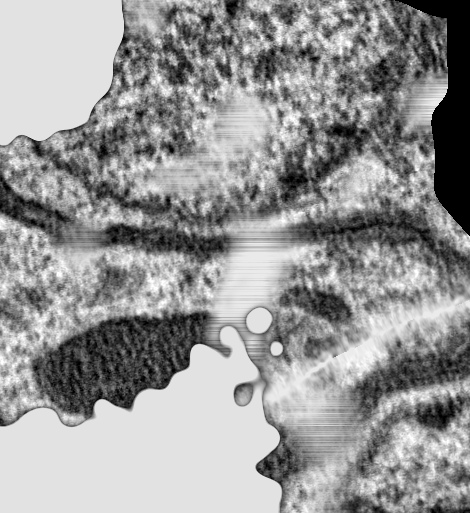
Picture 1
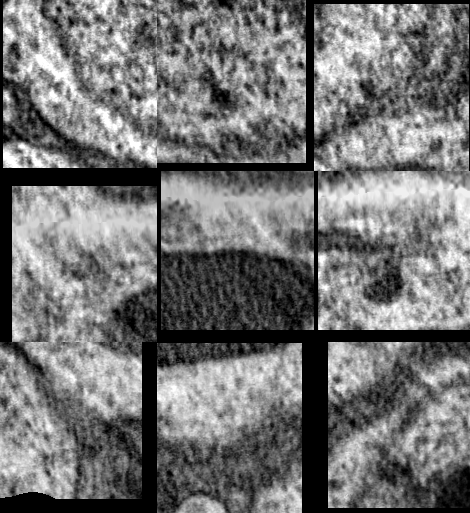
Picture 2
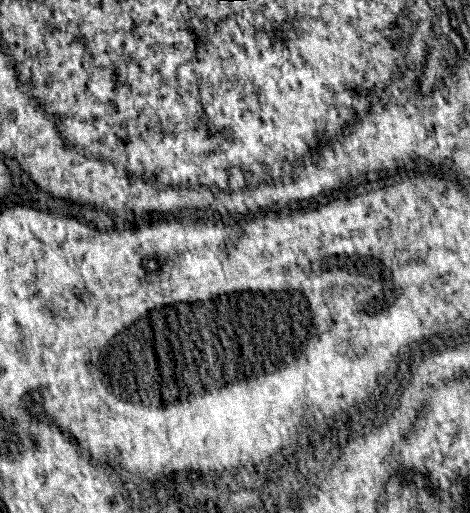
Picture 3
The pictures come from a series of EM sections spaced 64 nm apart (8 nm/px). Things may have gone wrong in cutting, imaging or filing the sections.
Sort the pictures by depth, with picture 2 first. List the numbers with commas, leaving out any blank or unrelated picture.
2, 3, 1

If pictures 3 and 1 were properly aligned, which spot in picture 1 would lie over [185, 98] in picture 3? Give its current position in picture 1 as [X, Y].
[164, 116]

